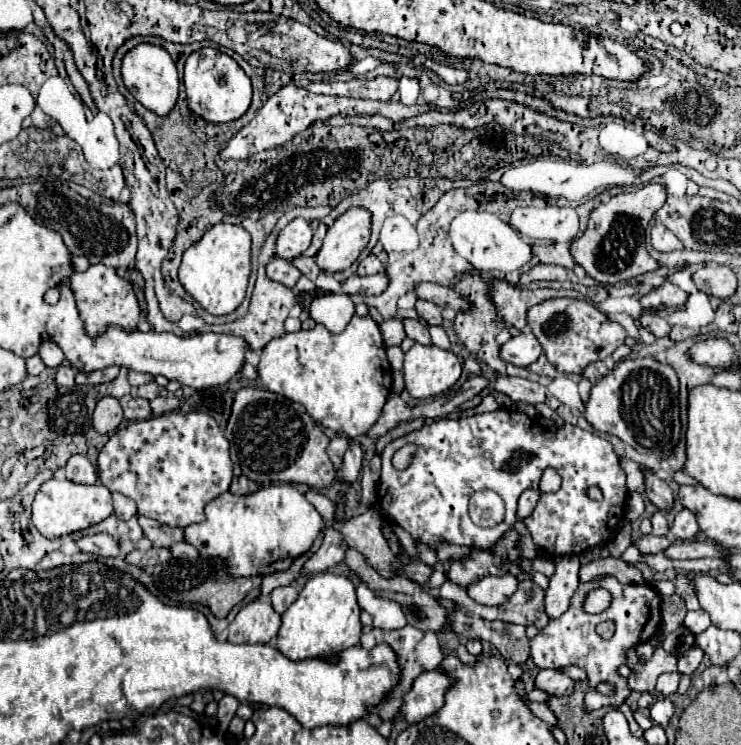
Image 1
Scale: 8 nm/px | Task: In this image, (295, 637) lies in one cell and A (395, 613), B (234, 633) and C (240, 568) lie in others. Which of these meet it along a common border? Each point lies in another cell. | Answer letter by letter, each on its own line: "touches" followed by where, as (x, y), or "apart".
A: touches (356, 599)
B: touches (279, 627)
C: apart

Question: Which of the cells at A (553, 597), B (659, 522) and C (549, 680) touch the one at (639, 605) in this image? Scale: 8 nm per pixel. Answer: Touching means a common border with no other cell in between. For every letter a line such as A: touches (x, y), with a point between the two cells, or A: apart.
A: touches (569, 605)
B: apart
C: touches (550, 668)

